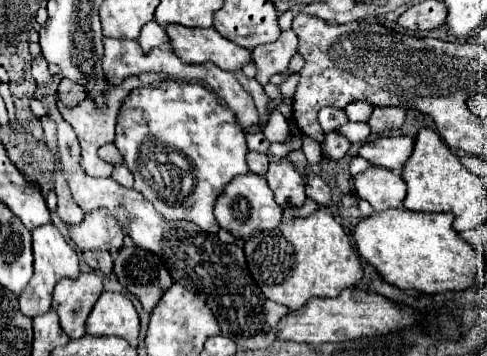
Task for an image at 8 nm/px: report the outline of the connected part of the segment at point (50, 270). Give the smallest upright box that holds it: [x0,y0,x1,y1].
[18,224,80,318]

